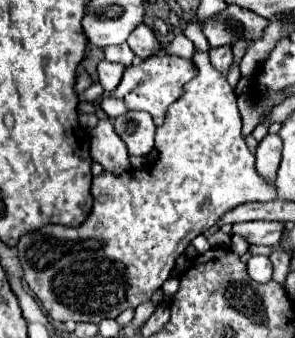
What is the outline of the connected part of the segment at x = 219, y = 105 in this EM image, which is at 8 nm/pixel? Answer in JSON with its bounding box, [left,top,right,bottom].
[18,50,278,322]

